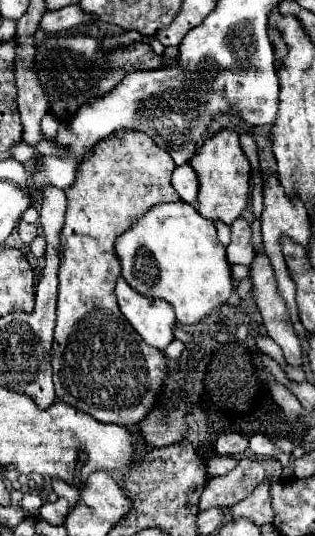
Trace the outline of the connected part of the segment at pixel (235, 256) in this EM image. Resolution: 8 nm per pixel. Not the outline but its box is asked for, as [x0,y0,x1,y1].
[227,217,255,265]

